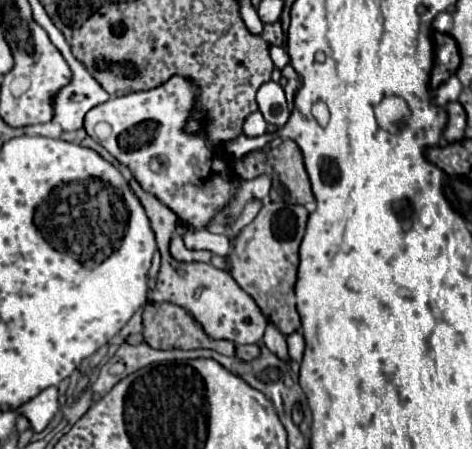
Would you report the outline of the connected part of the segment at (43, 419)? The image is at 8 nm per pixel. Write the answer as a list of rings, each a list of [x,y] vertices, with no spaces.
[[[47,387],[43,393],[33,397],[29,403],[21,405],[17,415],[23,415],[29,419],[31,429],[35,433],[41,433],[51,419],[57,415],[59,405],[57,405],[57,387]]]

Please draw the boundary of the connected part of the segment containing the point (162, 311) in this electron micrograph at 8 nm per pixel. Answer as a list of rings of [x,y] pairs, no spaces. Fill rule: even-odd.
[[[147,303],[143,337],[153,349],[207,349],[211,337],[195,317],[175,303]]]

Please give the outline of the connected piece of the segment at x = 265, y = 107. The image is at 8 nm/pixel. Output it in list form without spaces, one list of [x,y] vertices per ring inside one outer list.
[[[275,81],[265,83],[259,91],[257,91],[257,103],[259,103],[259,111],[263,113],[265,121],[271,125],[285,125],[289,119],[289,107],[287,107],[287,99],[283,93],[283,87]]]

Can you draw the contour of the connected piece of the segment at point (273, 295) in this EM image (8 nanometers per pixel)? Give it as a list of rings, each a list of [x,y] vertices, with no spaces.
[[[265,201],[259,215],[241,229],[231,247],[229,273],[237,285],[255,299],[257,307],[269,323],[273,323],[285,337],[299,331],[301,319],[295,309],[295,281],[299,267],[299,245],[307,227],[309,211],[301,205],[285,205]]]

